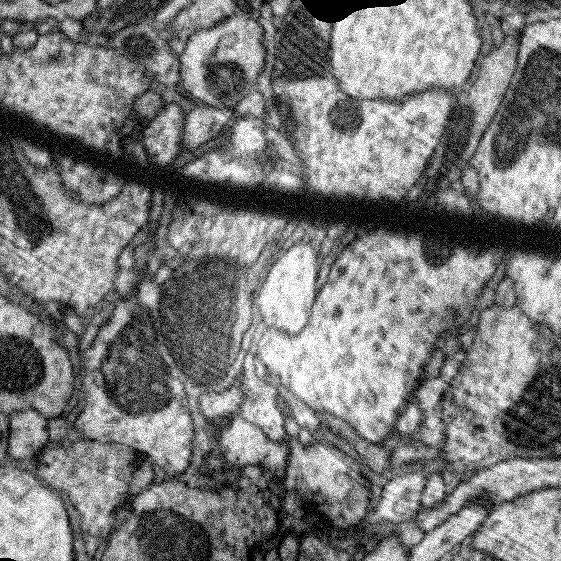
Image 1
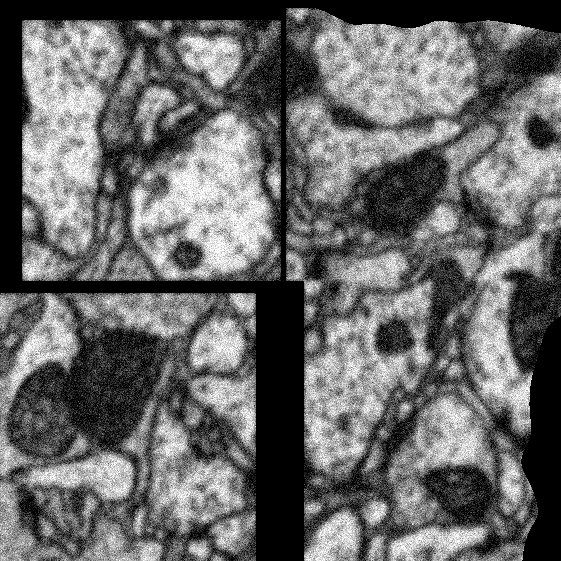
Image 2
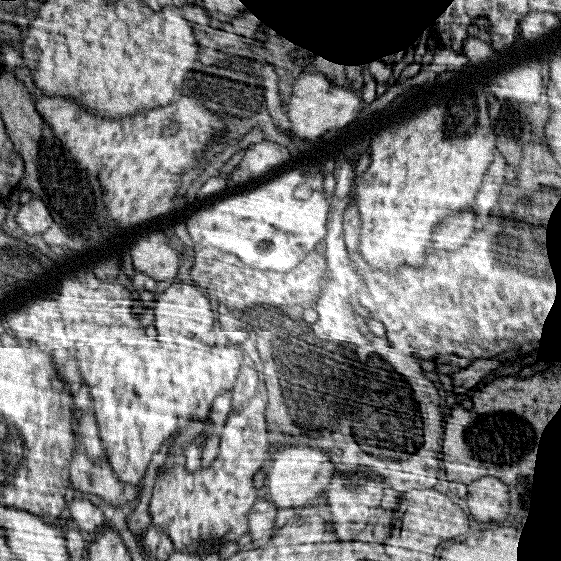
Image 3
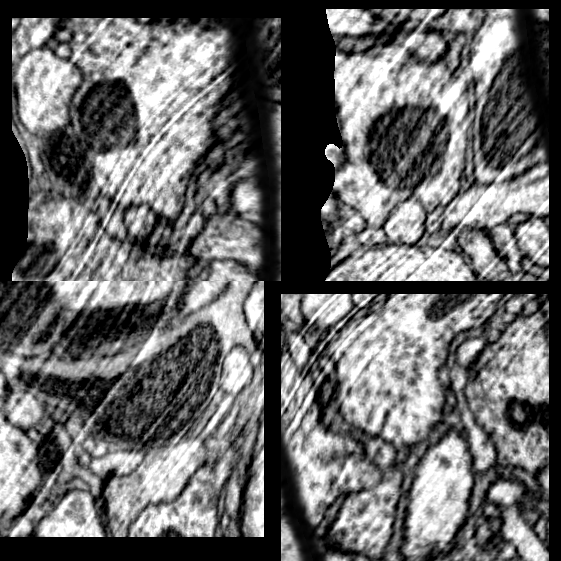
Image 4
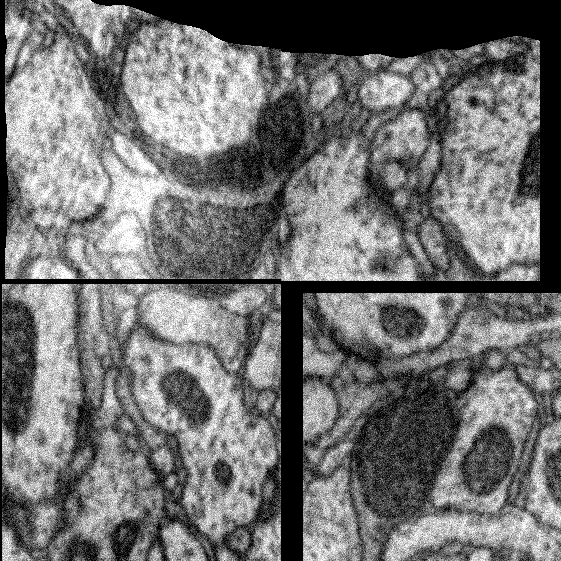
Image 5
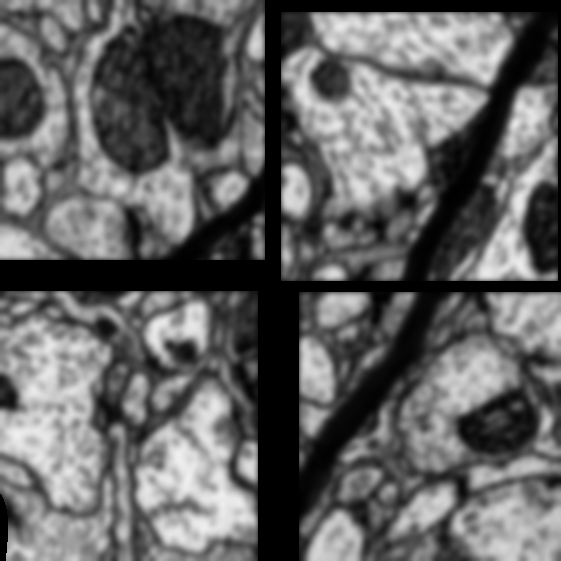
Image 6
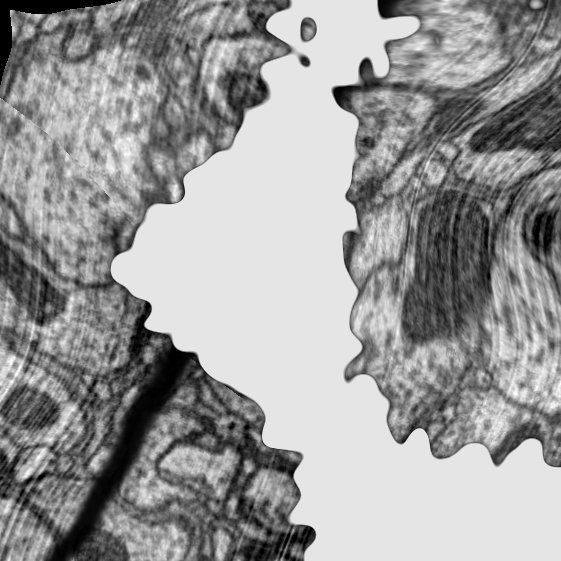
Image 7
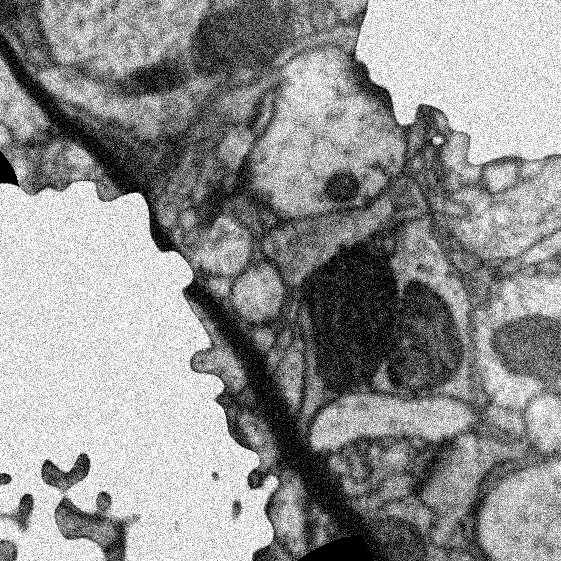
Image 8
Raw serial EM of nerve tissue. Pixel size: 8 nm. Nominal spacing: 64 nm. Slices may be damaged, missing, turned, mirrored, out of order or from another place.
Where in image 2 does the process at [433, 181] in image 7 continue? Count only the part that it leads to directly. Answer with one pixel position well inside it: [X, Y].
[442, 220]

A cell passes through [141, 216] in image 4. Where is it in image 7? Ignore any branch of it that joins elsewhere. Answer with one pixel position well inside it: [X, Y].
[1, 211]

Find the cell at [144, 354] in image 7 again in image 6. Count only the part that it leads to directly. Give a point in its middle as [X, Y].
[95, 11]

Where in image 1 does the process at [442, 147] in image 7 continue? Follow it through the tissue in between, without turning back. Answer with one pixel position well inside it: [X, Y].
[468, 178]

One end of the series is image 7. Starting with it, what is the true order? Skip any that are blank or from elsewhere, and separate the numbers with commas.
7, 1, 6, 3, 2, 8, 4, 5

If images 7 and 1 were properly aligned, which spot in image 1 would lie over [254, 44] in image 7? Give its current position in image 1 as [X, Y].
[232, 24]

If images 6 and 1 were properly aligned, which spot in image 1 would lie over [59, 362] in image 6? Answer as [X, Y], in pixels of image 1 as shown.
[77, 88]

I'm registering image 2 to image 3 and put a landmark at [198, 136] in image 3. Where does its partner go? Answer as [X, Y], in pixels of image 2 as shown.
[290, 117]

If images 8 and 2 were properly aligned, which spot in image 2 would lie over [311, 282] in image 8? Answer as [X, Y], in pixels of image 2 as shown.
[164, 347]

